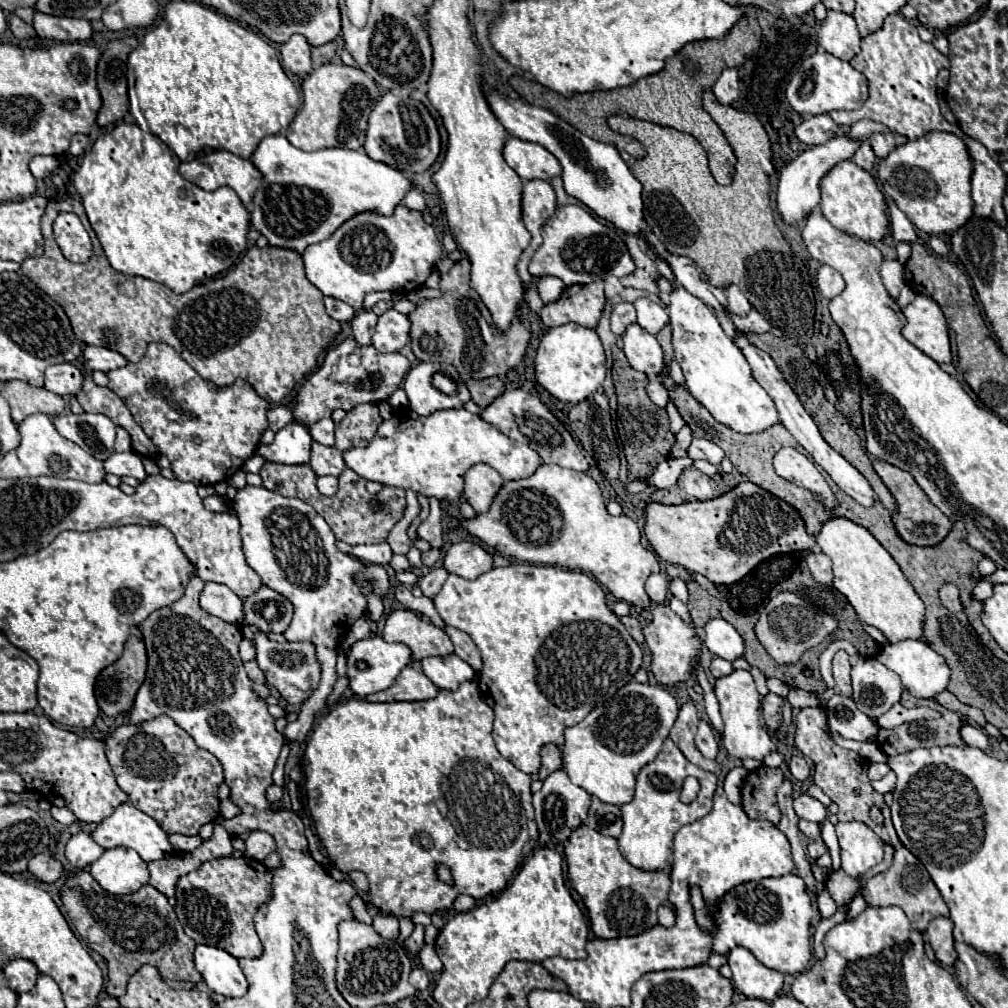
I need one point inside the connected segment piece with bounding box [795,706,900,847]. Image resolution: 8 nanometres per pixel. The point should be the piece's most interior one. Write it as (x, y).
(842, 774)

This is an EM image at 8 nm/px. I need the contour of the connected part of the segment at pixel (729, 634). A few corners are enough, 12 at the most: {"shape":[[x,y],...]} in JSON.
{"shape":[[723,618],[705,626],[705,646],[729,662],[745,654],[739,632]]}

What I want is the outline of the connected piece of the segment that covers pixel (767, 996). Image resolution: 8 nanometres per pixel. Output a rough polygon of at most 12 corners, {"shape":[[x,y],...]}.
{"shape":[[747,948],[727,954],[735,988],[771,1002],[783,974],[763,966]]}

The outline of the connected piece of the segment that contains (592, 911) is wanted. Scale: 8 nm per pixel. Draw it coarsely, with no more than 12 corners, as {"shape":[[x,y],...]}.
{"shape":[[579,826],[567,876],[595,936],[635,936],[669,904],[615,838]]}

